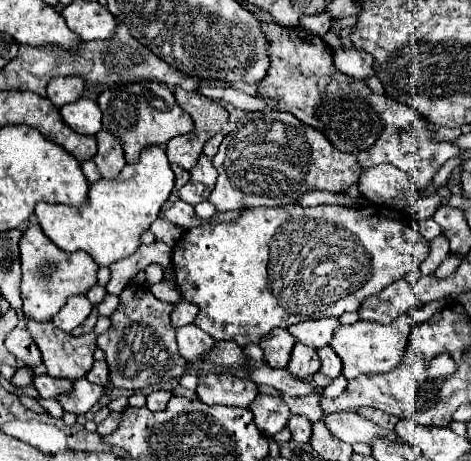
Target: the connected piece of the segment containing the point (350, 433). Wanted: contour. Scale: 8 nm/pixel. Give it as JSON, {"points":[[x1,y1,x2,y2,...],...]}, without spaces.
{"points":[[355,410,331,412,323,418,323,424,331,430,333,436,337,436,339,440,343,440,347,444,355,444,355,442,371,444,371,440,375,436,385,436,385,438,397,440,395,432,387,432,387,430,379,428,371,420,365,420,363,416,359,416]]}

